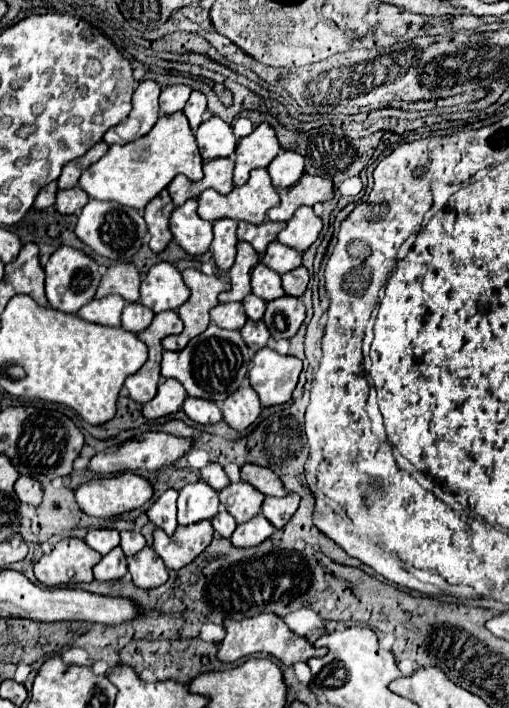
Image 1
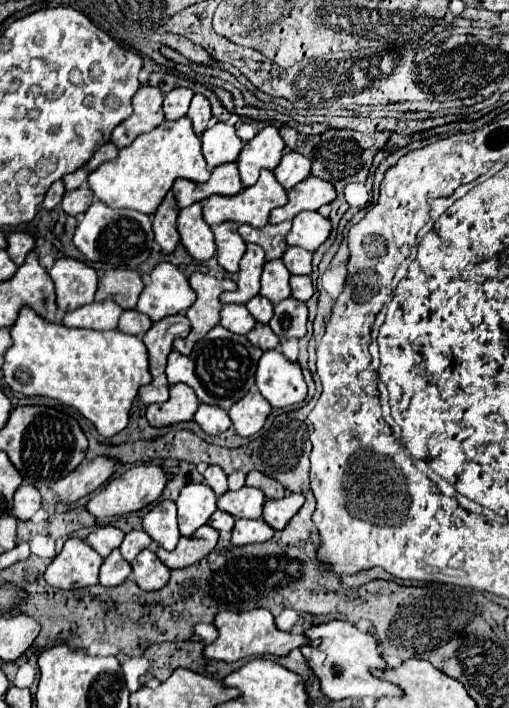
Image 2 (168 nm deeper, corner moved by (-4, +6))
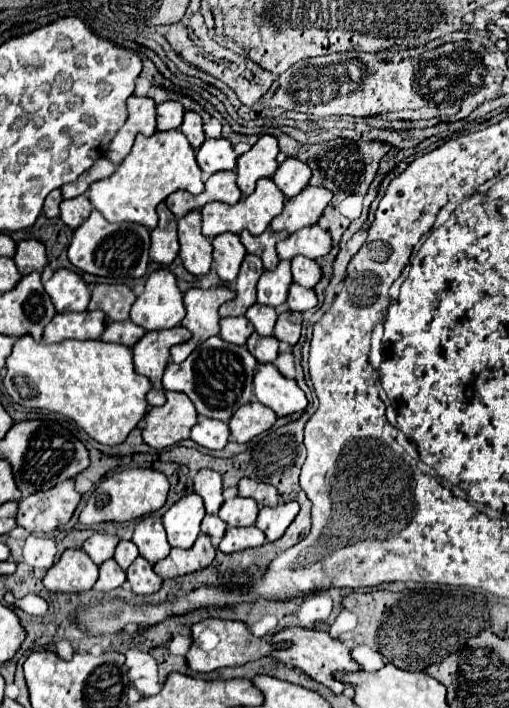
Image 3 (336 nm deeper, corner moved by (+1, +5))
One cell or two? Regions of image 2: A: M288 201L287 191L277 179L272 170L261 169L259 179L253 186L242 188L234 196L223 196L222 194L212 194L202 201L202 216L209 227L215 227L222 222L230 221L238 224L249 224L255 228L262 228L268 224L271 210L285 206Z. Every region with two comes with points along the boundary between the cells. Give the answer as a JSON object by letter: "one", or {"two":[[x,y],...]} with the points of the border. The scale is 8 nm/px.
{"A":"one"}

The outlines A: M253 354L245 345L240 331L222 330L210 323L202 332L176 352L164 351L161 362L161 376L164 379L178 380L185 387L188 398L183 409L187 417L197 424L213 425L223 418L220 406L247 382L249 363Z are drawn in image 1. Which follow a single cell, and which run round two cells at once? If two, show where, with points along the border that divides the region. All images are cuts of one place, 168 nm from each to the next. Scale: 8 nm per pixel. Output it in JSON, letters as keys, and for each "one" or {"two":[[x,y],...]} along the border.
{"A":{"two":[[188,397],[209,399],[219,406]]}}

